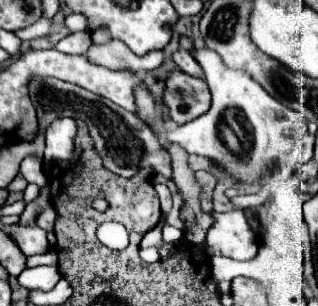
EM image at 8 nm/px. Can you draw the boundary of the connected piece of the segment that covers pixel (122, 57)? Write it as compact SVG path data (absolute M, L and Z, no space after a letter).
M111 40L109 44L98 48L97 44L92 44L85 54L85 58L91 64L105 66L109 70L155 70L163 64L163 54L161 52L151 52L149 56L135 56L123 42Z

